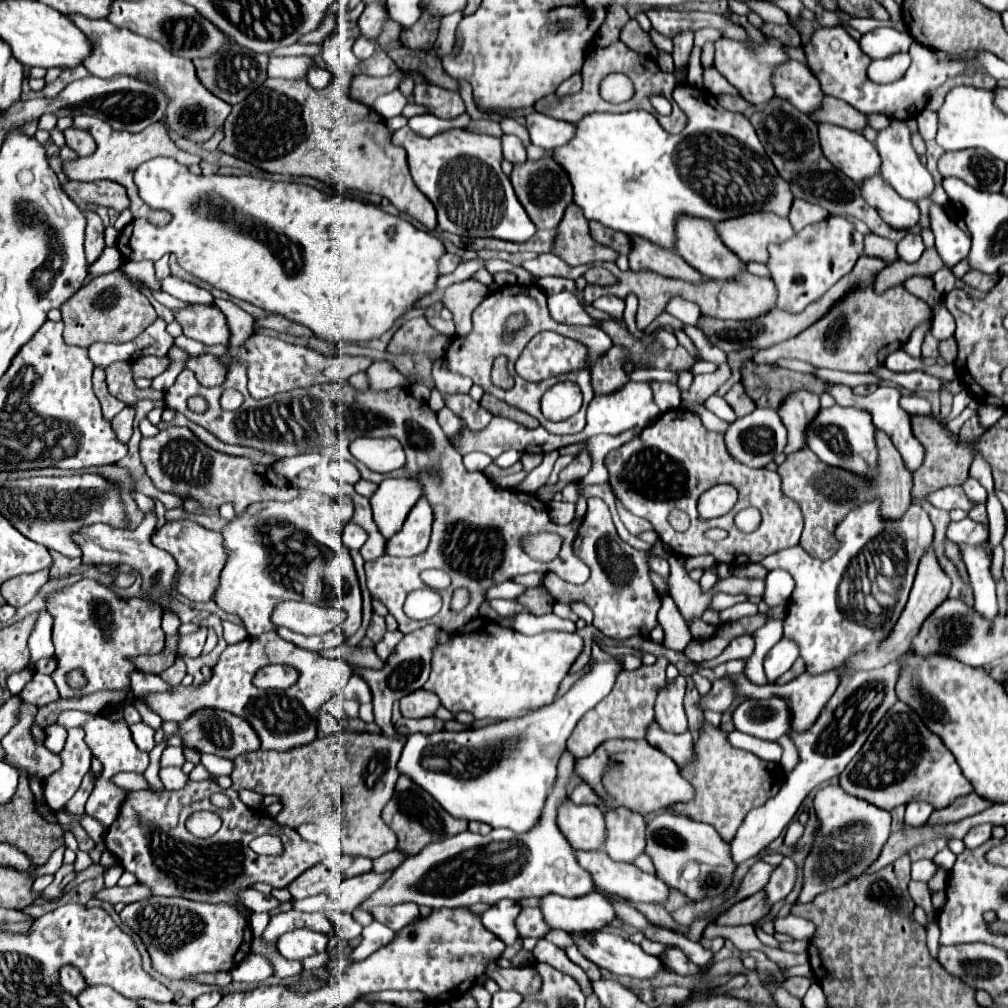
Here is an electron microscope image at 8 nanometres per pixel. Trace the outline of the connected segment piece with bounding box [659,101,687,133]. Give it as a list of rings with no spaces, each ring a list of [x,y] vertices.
[[[673,101],[671,105],[673,105],[673,113],[667,115],[667,117],[659,115],[659,123],[661,123],[661,127],[663,127],[665,131],[669,131],[669,133],[681,133],[681,131],[685,129],[685,125],[687,125],[687,117],[685,117],[685,113],[675,105],[675,101]]]

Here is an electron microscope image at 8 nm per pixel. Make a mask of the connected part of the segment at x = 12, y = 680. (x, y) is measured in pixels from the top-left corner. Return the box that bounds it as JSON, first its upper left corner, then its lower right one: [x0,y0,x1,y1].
[7,667,33,695]

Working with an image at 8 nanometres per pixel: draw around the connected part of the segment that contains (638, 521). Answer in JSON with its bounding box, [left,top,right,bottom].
[616,499,651,535]

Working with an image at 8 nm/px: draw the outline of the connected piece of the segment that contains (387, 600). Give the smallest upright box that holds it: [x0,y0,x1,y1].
[165,361,589,633]

